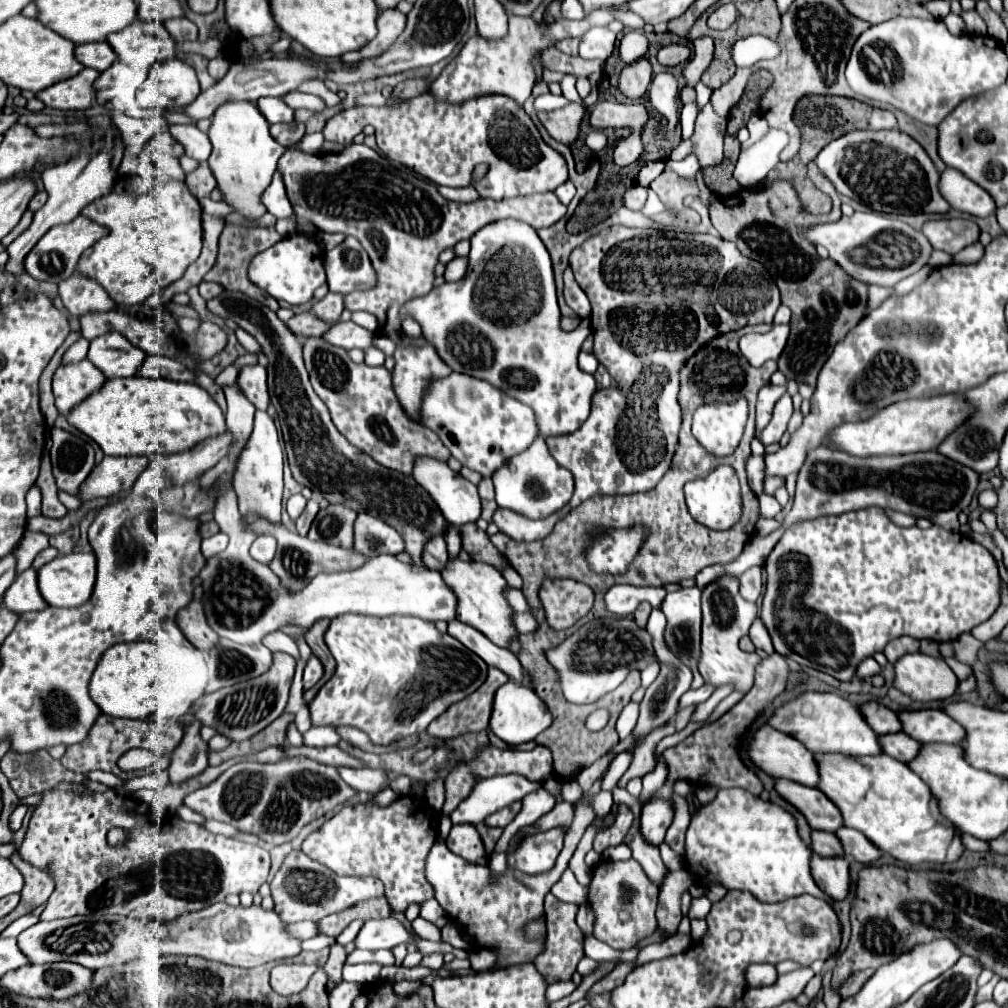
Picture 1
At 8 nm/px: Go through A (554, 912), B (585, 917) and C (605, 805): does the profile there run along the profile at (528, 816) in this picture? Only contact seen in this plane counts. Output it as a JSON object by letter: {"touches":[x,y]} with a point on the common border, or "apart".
{"A":"apart","B":"apart","C":"apart"}

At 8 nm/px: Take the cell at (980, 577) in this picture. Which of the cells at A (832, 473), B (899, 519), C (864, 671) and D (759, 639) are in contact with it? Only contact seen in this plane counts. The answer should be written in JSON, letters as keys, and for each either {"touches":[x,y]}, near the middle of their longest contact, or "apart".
{"A":{"touches":[817,518]},"B":{"touches":[894,523]},"C":{"touches":[861,662]},"D":{"touches":[769,635]}}

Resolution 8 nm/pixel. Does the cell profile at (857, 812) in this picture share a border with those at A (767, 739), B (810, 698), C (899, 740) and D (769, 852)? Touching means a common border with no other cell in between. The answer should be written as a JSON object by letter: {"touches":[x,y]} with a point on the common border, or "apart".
{"A":{"touches":[817,768]},"B":{"touches":[847,754]},"C":{"touches":[894,758]},"D":"apart"}

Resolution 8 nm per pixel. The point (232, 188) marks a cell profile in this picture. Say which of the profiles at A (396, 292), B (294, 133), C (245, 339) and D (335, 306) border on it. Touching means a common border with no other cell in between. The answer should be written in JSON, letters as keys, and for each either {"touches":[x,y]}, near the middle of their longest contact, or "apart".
{"A":{"touches":[279,158]},"B":{"touches":[274,138]},"C":"apart","D":"apart"}

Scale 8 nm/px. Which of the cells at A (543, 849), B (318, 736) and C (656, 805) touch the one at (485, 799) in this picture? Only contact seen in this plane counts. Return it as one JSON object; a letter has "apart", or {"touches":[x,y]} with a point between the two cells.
{"A":"apart","B":"apart","C":"apart"}

